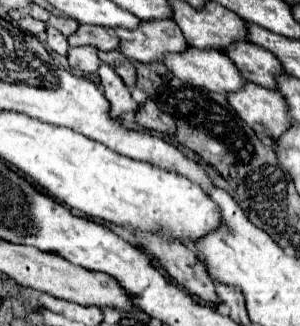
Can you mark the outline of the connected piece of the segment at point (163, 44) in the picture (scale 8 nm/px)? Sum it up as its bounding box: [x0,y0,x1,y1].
[112,20,186,62]

